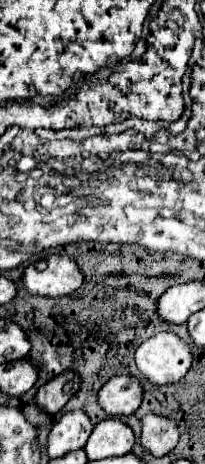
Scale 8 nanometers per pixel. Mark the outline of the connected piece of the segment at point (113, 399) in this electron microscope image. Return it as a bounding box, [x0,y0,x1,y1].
[98,374,144,416]

